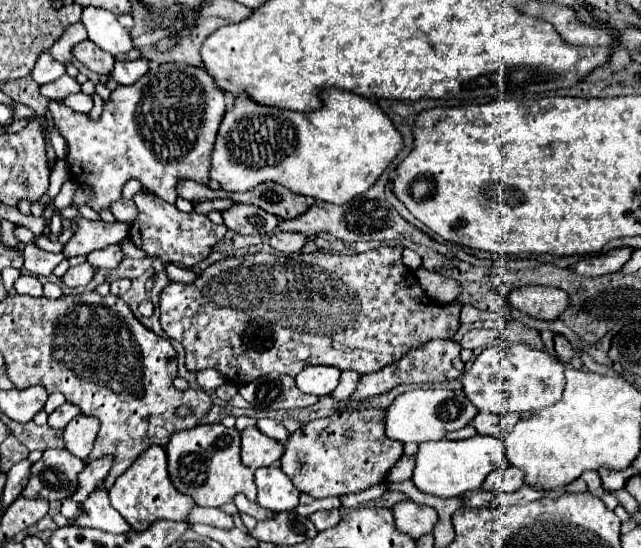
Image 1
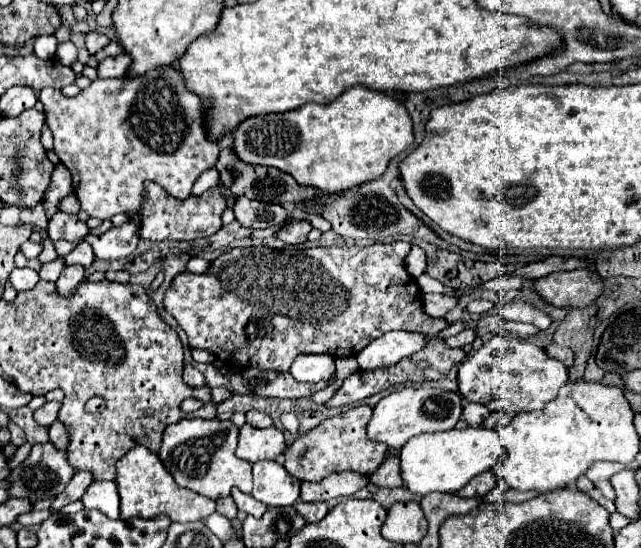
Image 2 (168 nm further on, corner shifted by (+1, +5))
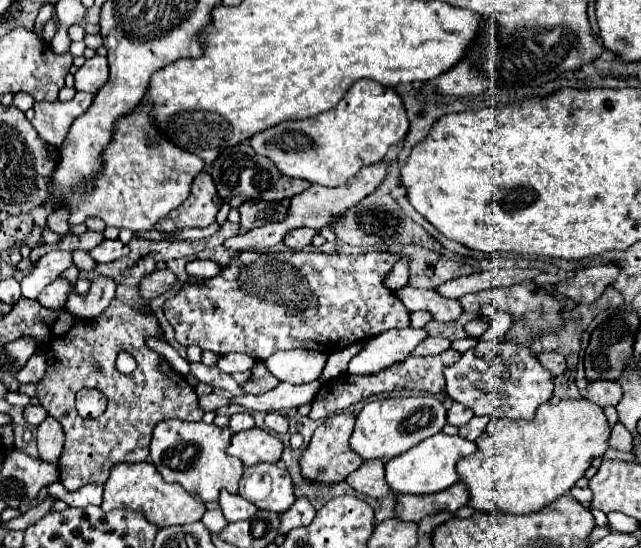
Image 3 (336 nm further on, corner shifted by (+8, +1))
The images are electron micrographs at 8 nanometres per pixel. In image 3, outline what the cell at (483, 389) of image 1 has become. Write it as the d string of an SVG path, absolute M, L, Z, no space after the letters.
M484 341L466 353L452 367L444 369L446 393L454 401L470 407L474 415L510 417L510 419L534 419L538 405L546 403L554 393L554 377L544 369L536 355L528 347L518 347L514 343Z

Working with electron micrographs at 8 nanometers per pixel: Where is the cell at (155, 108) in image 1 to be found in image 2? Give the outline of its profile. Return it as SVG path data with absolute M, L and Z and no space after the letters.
M165 67L163 71L149 71L143 79L95 79L87 89L75 97L61 95L59 89L47 87L39 93L45 107L45 123L55 139L55 153L73 175L73 193L81 201L81 209L89 217L101 221L117 213L139 213L143 203L145 181L157 181L176 199L191 195L197 177L215 165L219 145L207 143L203 123L199 123L199 99L183 87L179 71Z

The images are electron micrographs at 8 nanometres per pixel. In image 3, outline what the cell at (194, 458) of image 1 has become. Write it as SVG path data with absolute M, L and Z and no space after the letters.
M168 419L154 427L150 459L166 483L180 483L190 495L200 495L202 501L218 501L220 489L238 493L238 481L244 473L242 461L226 453L230 439L232 431L228 427Z

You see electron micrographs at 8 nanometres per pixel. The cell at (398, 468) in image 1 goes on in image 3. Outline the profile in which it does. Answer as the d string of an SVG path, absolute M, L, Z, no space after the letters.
M380 459L364 461L360 469L356 469L346 477L346 483L354 487L358 493L376 499L382 499L390 493L390 487L384 479L384 461Z

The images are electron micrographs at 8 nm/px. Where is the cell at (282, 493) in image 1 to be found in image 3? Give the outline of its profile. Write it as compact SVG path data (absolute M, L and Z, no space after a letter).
M272 463L246 467L240 479L240 495L252 501L258 509L284 513L296 501L290 473Z

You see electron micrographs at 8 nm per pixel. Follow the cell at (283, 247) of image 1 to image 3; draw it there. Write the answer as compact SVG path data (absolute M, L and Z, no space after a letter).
M308 227L294 229L294 231L286 233L286 237L284 237L284 245L288 245L288 247L294 249L294 251L300 251L302 247L306 247L306 245L312 241L314 235L316 235L316 231L314 231L314 229L308 229Z

